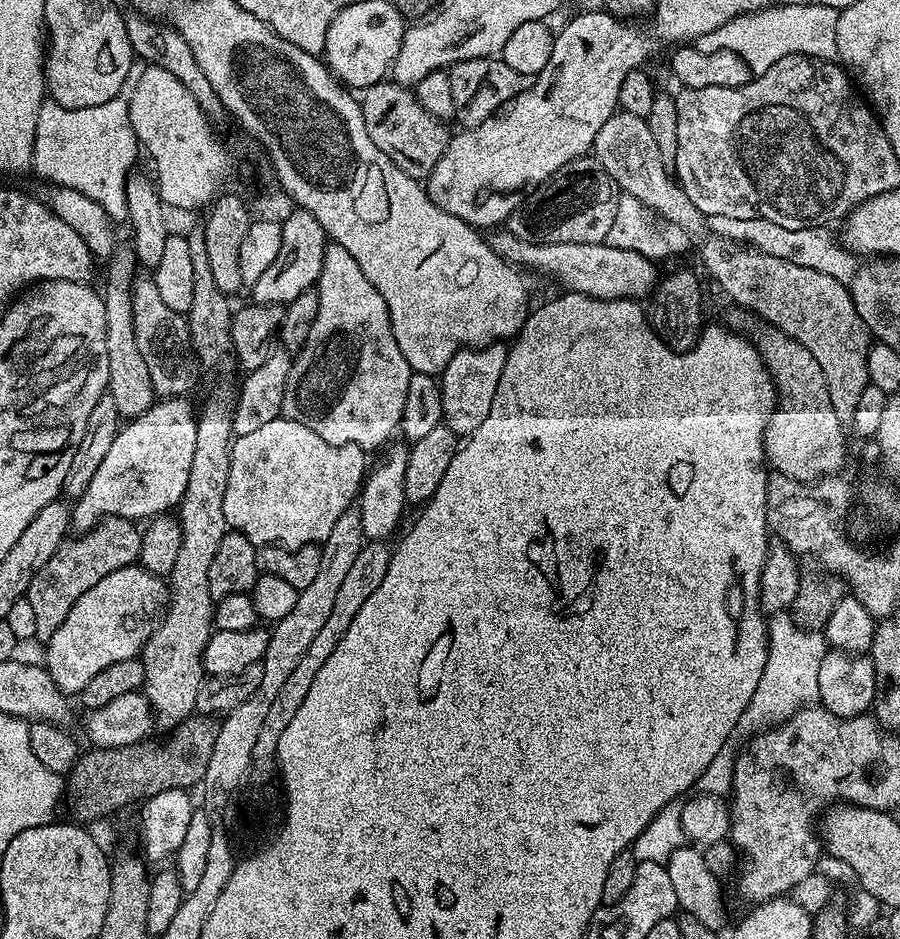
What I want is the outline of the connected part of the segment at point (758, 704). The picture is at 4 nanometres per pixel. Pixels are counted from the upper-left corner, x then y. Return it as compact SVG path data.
M787 611L771 613L766 623L768 661L758 682L758 690L754 690L754 698L750 698L750 706L746 706L738 725L739 735L744 735L744 738L774 728L819 701L818 666L822 666L822 658L830 651L823 631L798 626Z

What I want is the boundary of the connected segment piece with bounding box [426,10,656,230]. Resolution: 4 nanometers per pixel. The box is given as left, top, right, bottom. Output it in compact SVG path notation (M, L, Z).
M598 10L598 12L584 12L581 16L574 17L561 32L557 31L555 33L554 50L550 50L550 62L546 62L543 70L534 77L532 85L520 92L513 100L508 101L493 116L486 118L486 122L482 122L473 128L464 128L460 130L457 136L455 133L449 139L442 158L438 158L438 166L434 166L434 170L426 178L429 198L442 210L454 214L454 218L462 218L477 230L492 227L492 229L495 229L507 221L518 205L524 203L525 194L531 192L534 188L539 188L544 181L549 180L559 168L564 168L571 160L579 160L585 154L591 153L598 138L598 130L602 130L602 126L606 126L608 119L618 111L618 90L622 90L622 81L626 79L626 74L643 69L645 67L644 63L651 58L652 51L656 48L655 38L646 29L639 28L636 24L639 23L625 22L605 10Z

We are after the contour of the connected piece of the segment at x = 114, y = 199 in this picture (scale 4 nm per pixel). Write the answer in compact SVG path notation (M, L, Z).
M122 96L104 102L101 106L80 108L62 107L51 98L45 99L38 110L38 128L34 130L34 172L42 179L49 180L49 185L83 192L95 198L106 211L113 211L115 215L125 215L125 184L135 167L133 164L136 156L140 154L139 140L129 126L128 114L128 101Z

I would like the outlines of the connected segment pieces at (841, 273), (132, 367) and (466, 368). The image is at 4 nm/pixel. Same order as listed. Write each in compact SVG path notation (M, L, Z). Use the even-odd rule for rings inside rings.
M713 216L710 220L710 228L717 236L751 246L758 252L774 254L774 258L786 258L786 262L794 262L798 266L806 266L810 270L818 270L822 274L830 274L835 280L847 281L858 267L857 257L849 252L833 233L831 236L828 233L829 229L824 226L790 230L786 226L778 226L774 222L765 220Z
M117 251L107 261L108 285L102 288L106 306L106 358L108 359L108 390L114 396L117 414L120 418L135 418L145 412L157 399L152 389L150 373L146 371L146 362L138 351L138 342L134 338L134 314L132 313L132 285L136 264L131 251Z
M503 343L486 344L482 348L461 348L454 354L443 372L439 373L440 393L442 394L443 423L455 432L457 437L471 436L494 402L494 390L498 390L498 378L502 378L502 366L506 366L508 348Z

